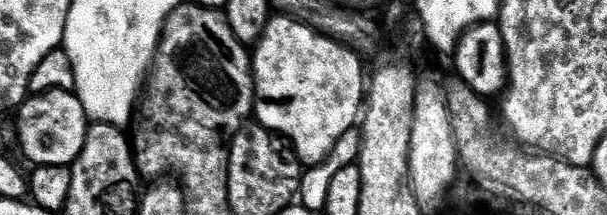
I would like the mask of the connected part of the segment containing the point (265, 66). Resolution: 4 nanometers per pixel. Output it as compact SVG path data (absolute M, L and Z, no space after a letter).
M281 16L271 17L268 28L264 28L264 36L253 47L252 50L252 69L254 72L254 112L253 117L257 119L261 125L275 135L283 134L288 141L294 145L294 150L298 153L298 158L302 162L306 162L307 167L317 166L332 152L332 148L336 148L336 140L340 140L340 136L344 136L344 132L355 129L356 123L359 121L360 115L364 110L364 78L362 82L362 65L363 59L354 51L349 50L346 46L341 46L338 42L333 42L331 38L318 34L311 26L300 24L291 18Z

